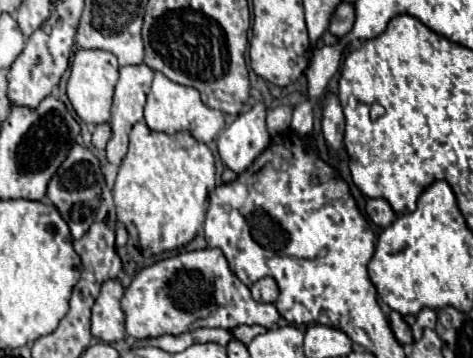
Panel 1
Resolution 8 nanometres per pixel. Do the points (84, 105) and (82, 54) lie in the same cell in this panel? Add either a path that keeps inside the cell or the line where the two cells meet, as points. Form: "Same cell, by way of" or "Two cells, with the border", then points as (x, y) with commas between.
Same cell, by way of (76, 80)

